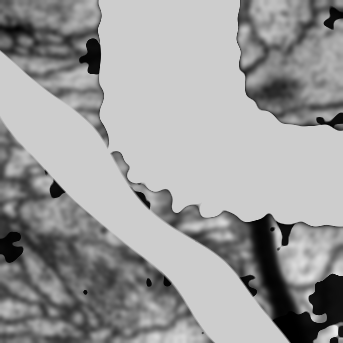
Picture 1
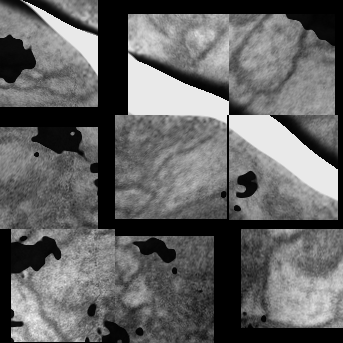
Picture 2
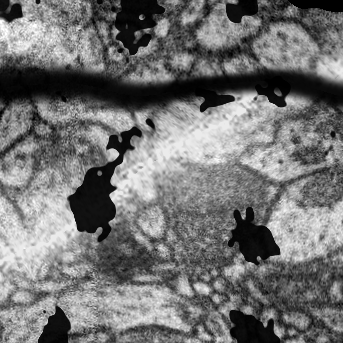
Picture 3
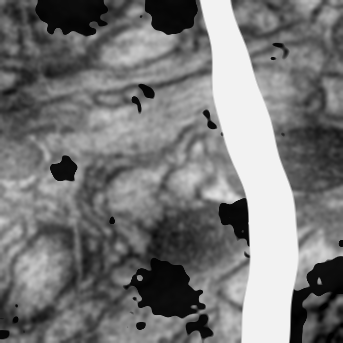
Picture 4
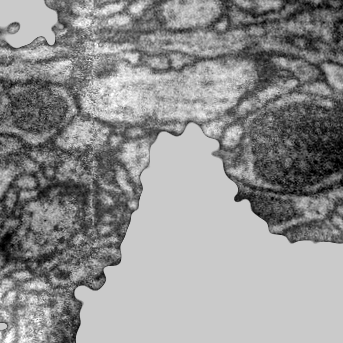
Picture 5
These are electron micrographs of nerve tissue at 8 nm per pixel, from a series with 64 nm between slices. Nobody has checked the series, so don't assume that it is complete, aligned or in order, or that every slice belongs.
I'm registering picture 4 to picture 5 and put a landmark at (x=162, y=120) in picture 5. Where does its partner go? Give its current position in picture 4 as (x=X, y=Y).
(x=127, y=156)

